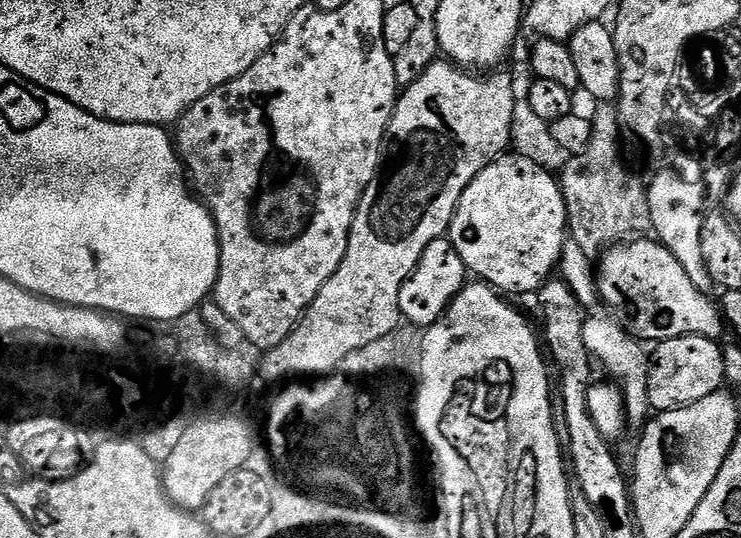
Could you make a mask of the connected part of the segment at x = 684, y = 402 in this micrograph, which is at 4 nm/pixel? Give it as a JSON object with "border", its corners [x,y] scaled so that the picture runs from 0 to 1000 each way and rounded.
{"border":[[[922,625],[889,634],[881,647],[874,671],[874,747],[881,768],[915,762],[947,747],[947,740],[958,740],[958,732],[978,719],[977,649],[968,634],[951,625]]]}

